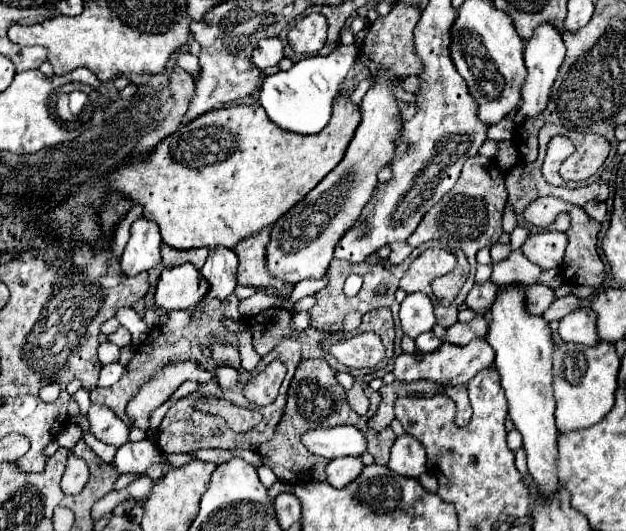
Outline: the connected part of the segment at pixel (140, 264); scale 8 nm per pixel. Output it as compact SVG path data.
M139 218L131 224L131 238L121 256L121 272L135 276L161 264L161 234L155 222Z

